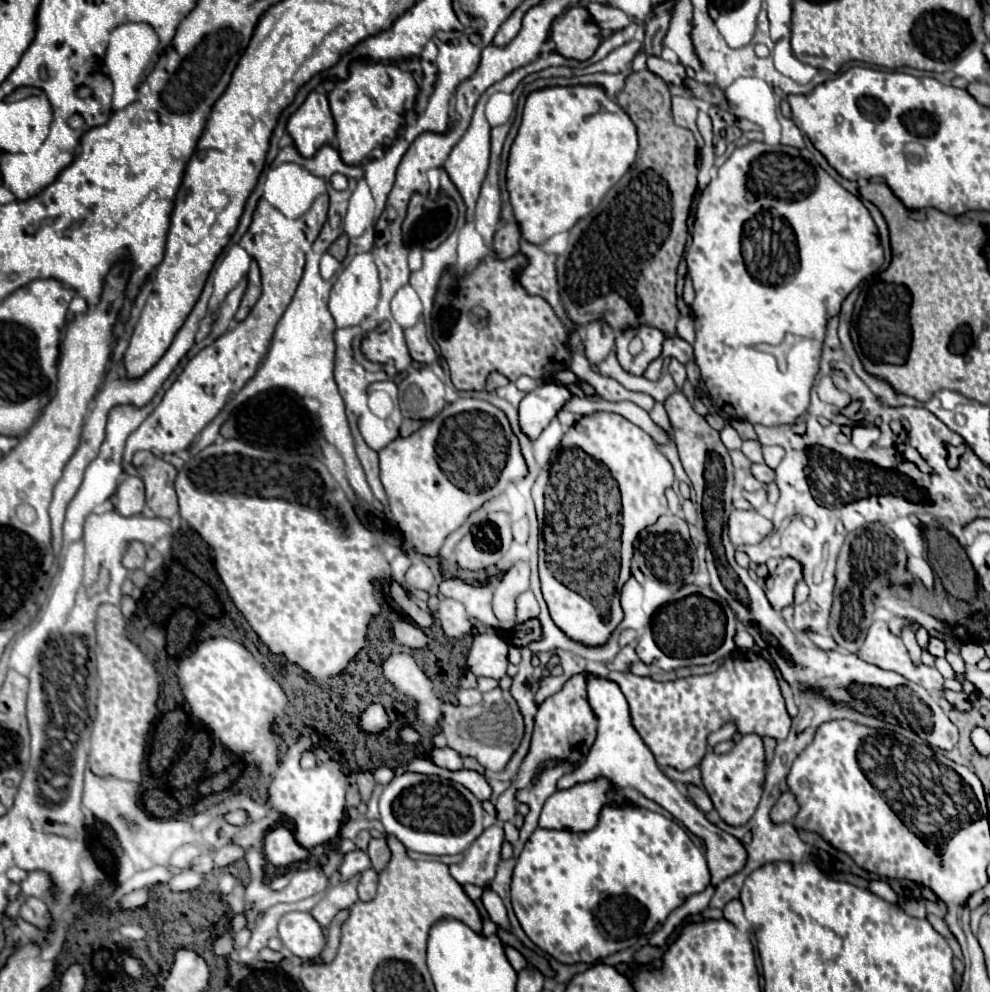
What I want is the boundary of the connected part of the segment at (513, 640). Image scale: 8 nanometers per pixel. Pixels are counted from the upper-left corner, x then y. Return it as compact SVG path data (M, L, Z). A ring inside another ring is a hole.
M531 619L531 621L525 621L521 625L513 627L511 631L509 629L495 629L495 633L501 635L509 645L525 647L527 643L537 641L541 637L541 627L539 627L537 619Z

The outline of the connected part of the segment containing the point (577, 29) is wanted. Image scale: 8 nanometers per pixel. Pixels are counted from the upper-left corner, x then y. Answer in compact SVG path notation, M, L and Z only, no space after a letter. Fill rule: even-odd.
M581 5L567 9L563 19L553 21L551 39L557 45L557 53L565 57L585 61L589 59L601 43L601 29L589 19L589 11Z

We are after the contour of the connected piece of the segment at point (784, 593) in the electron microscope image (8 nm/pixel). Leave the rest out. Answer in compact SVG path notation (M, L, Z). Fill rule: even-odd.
M785 557L779 567L765 579L765 593L767 599L771 601L771 605L775 607L775 611L781 611L787 605L793 605L793 589L795 583L803 579L803 565L793 559L793 557Z

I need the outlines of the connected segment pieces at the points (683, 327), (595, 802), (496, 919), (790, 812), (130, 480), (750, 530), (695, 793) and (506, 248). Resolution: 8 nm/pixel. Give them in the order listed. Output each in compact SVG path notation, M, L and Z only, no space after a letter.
M689 315L679 319L679 323L677 323L677 335L681 339L685 339L687 343L693 343L695 341L695 327L693 327L693 319Z
M597 777L587 783L579 783L571 789L565 791L555 791L547 803L543 805L541 817L539 817L539 827L543 829L567 829L567 831L591 831L599 823L599 815L603 807L623 807L625 797L623 791L617 789L609 779Z
M483 889L481 901L483 901L483 905L485 905L485 909L487 909L487 913L489 913L493 923L497 923L503 929L511 929L509 921L507 921L507 911L503 907L503 901L493 889Z
M787 791L787 793L783 793L783 797L777 801L777 805L773 807L773 811L771 811L771 819L773 819L775 823L793 821L795 815L797 815L797 811L799 811L797 797L795 797L791 791Z
M129 475L117 487L117 511L123 515L137 515L145 507L145 485L139 477Z
M735 509L729 515L729 539L733 545L747 545L747 543L759 543L763 537L767 537L773 529L771 521L759 515L757 511L741 511Z
M687 785L687 797L701 809L701 811L711 811L713 805L711 805L711 799L707 797L707 793L695 785Z
M509 221L505 225L499 227L499 231L495 233L493 239L493 249L497 251L497 255L501 259L507 259L511 255L515 255L519 251L521 245L521 227L517 225L517 221Z

